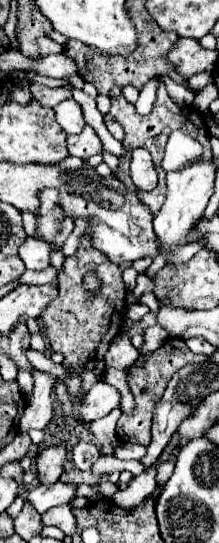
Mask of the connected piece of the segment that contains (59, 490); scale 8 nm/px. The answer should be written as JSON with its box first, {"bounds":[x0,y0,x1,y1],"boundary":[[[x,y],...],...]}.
{"bounds":[26,481,76,513],"boundary":[[[56,481],[56,483],[40,485],[40,487],[32,489],[26,497],[28,497],[28,501],[32,501],[32,505],[38,509],[38,513],[44,513],[50,507],[70,503],[76,497],[76,485]]]}

